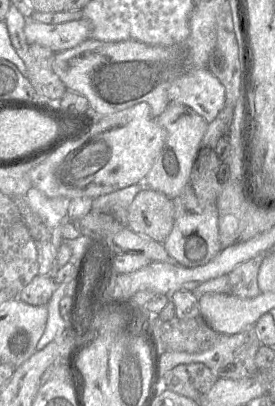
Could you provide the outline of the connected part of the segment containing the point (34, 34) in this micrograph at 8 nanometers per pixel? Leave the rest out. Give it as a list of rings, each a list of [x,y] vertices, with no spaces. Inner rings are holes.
[[[83,18],[60,24],[28,20],[23,32],[28,44],[44,46],[54,53],[71,49],[90,38],[89,23]]]

